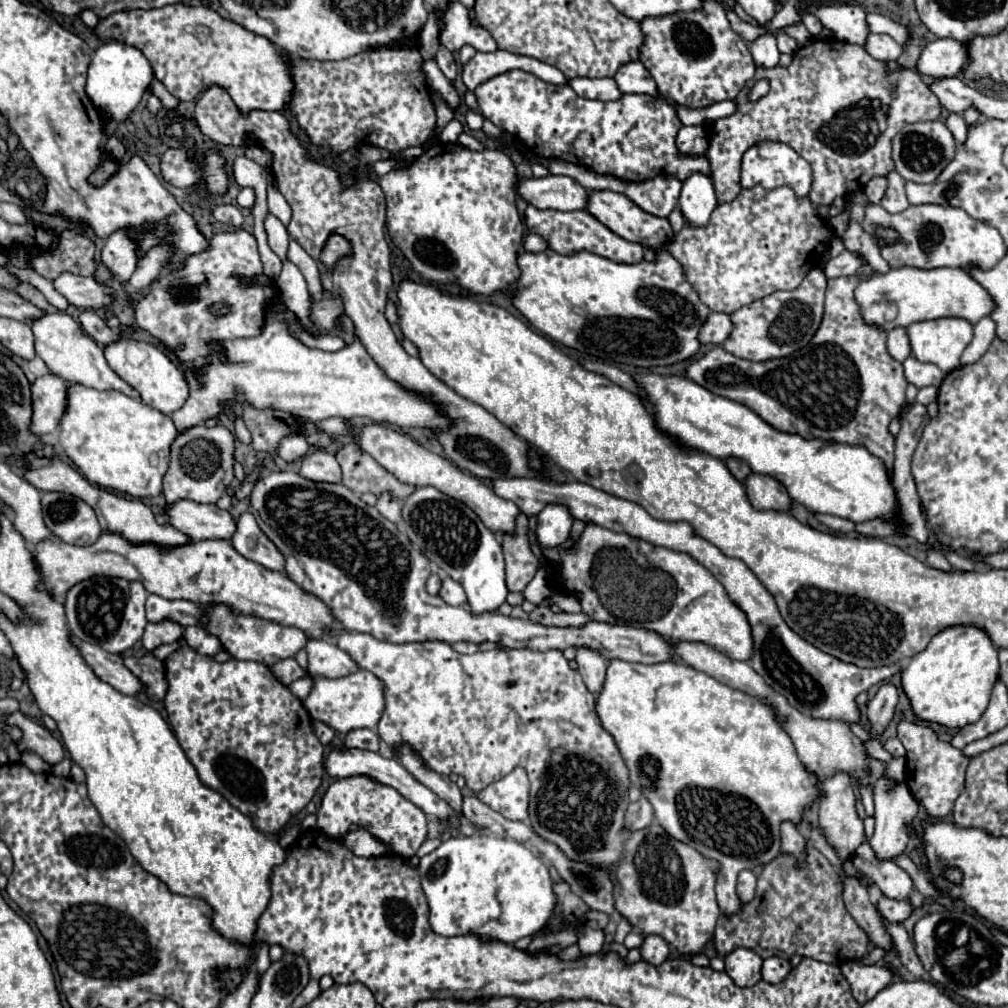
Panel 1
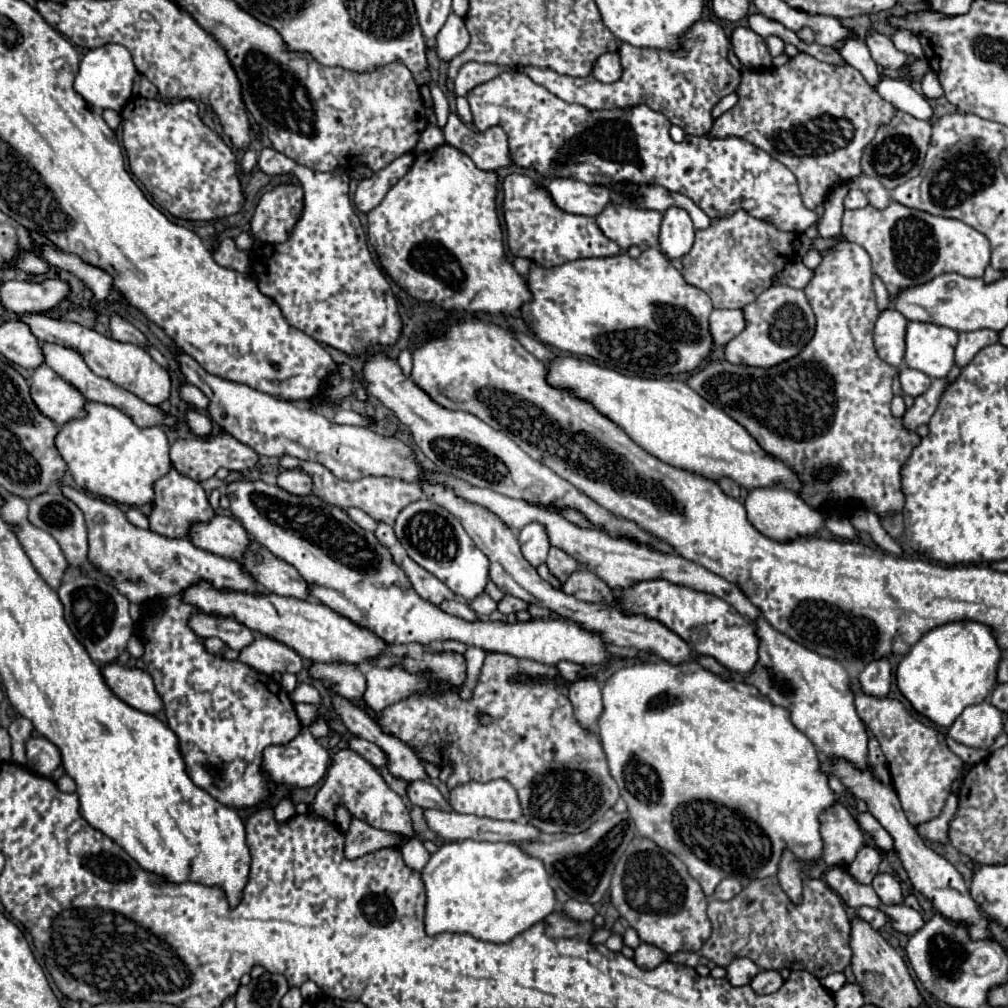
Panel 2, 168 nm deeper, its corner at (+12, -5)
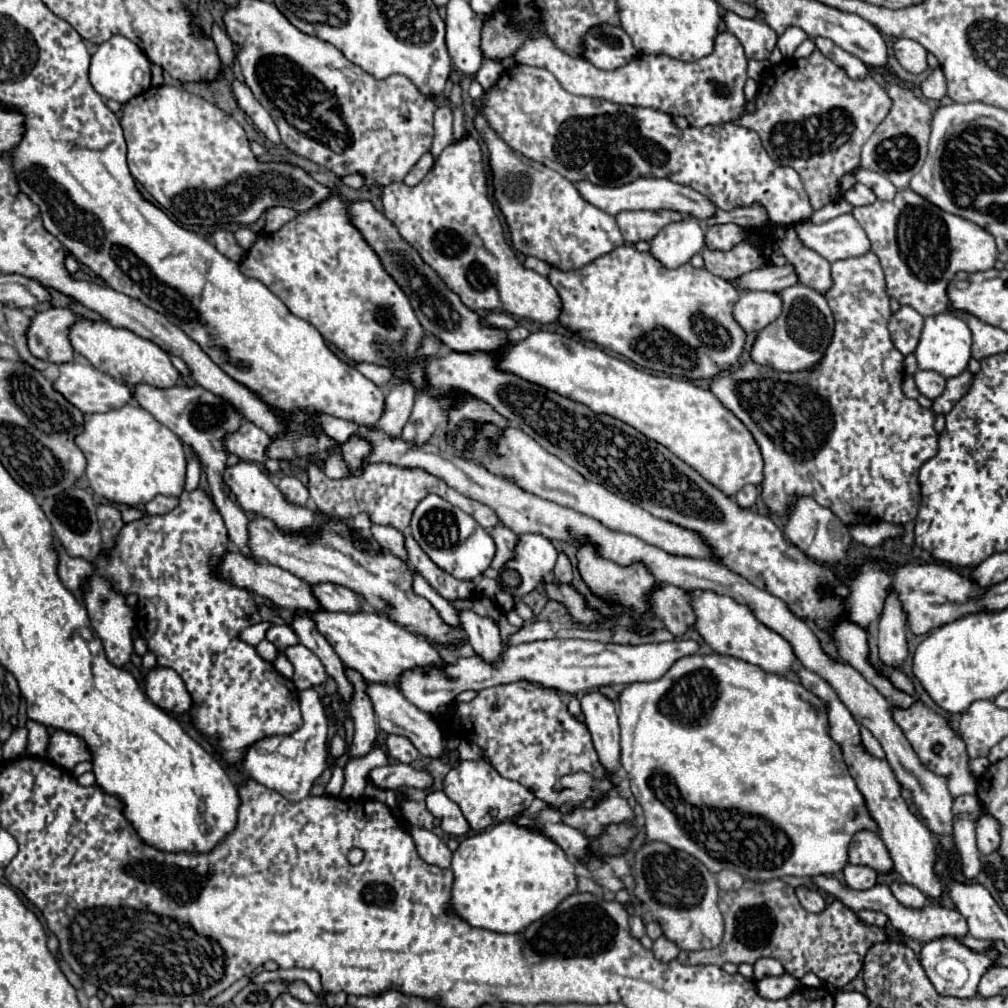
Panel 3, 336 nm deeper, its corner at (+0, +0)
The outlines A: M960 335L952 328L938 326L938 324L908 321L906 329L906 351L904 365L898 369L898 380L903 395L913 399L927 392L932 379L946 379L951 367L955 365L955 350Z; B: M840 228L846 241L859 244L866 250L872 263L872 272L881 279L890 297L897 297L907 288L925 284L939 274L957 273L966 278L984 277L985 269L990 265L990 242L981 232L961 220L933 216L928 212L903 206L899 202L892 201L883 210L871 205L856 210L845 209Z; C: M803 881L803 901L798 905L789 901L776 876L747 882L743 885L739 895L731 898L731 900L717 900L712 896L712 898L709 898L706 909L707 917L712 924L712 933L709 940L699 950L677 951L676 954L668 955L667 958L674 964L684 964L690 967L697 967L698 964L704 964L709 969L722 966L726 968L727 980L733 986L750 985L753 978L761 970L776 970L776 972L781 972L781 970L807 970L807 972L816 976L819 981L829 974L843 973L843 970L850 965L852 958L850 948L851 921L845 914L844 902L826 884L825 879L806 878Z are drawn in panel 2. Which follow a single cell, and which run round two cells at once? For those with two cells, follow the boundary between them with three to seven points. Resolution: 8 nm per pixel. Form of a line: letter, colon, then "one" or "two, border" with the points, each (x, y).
A: two, border (904, 365), (906, 364), (909, 367), (923, 371), (931, 379)
B: one
C: two, border (726, 967), (735, 957), (743, 956), (751, 959), (761, 969)

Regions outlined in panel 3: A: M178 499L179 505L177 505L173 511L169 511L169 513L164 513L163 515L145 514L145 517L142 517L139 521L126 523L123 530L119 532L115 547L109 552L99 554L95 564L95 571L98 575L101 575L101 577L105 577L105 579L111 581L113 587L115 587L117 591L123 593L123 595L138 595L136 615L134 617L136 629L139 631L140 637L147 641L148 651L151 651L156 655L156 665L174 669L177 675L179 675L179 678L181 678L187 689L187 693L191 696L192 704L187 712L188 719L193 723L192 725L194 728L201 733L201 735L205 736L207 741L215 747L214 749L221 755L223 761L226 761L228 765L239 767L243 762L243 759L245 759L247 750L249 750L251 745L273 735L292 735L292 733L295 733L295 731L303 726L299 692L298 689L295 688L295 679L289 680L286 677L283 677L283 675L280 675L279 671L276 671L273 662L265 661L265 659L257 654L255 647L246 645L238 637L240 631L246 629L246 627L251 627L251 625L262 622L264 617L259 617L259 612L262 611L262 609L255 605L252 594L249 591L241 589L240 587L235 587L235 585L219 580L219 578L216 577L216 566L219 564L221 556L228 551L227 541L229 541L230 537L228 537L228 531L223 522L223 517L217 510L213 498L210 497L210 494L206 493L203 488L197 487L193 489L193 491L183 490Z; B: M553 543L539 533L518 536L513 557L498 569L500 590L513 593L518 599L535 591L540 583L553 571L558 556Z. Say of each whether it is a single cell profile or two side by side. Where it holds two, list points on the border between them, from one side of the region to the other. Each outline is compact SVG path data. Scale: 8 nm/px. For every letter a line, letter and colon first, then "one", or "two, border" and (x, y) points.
A: one
B: one

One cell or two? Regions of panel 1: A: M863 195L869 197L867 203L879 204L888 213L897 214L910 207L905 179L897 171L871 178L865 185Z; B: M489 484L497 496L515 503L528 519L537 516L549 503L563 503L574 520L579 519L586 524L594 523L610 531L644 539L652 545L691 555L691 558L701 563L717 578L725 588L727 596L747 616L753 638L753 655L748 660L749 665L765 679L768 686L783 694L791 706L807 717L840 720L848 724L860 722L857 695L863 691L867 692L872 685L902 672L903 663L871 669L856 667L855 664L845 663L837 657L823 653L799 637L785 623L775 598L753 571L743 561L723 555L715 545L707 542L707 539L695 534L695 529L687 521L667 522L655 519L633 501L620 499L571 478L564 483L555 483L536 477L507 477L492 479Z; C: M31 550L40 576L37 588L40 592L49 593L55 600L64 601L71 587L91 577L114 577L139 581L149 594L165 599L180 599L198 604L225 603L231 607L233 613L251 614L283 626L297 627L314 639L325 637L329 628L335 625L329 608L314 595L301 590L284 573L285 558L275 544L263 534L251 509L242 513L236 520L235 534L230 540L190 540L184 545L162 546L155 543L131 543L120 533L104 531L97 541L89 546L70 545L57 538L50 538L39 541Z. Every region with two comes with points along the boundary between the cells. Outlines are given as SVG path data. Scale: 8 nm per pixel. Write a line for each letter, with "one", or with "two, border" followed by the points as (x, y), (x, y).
A: two, border (887, 176), (886, 189), (879, 203)
B: one
C: two, border (230, 540), (230, 544), (240, 554), (268, 569), (281, 570), (283, 572)

